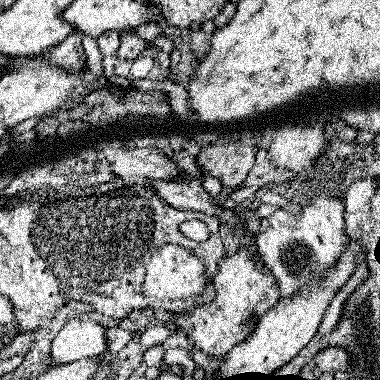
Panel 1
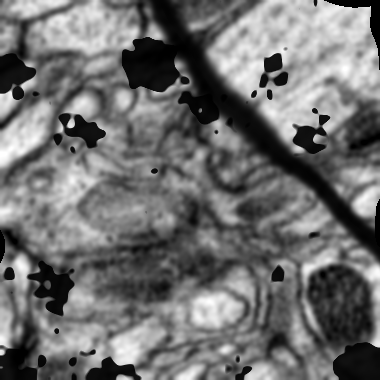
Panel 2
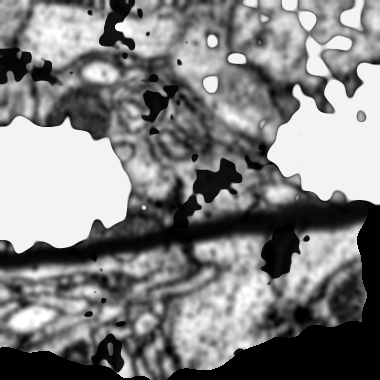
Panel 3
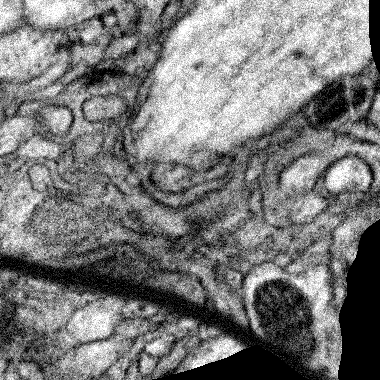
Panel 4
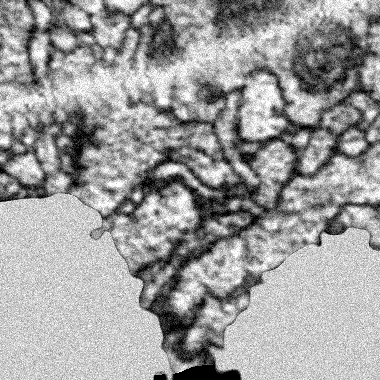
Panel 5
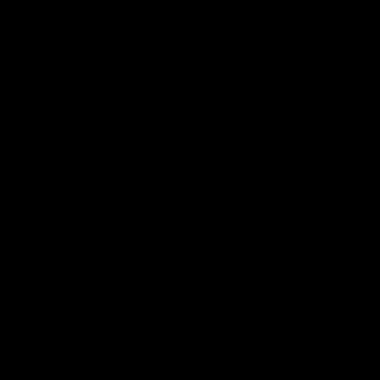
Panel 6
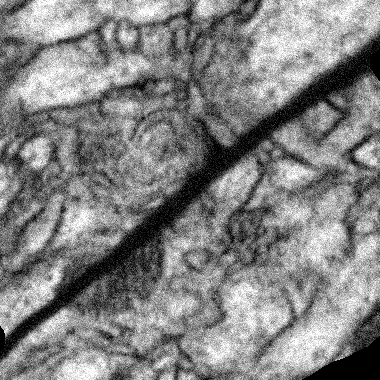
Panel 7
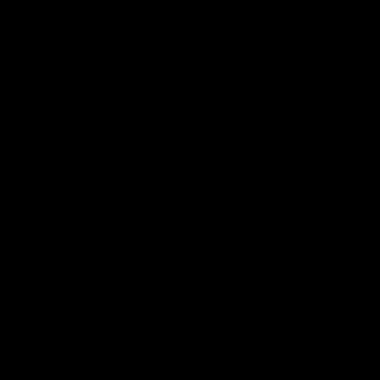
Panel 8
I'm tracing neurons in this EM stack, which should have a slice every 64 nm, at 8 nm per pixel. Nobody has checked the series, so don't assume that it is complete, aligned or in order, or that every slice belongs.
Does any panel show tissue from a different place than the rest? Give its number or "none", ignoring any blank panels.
5

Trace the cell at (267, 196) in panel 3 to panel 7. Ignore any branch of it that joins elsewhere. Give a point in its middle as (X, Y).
(288, 174)

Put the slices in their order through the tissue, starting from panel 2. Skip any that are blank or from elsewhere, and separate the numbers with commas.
2, 4, 1, 7, 3

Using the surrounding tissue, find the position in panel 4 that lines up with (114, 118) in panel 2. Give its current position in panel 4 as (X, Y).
(56, 135)

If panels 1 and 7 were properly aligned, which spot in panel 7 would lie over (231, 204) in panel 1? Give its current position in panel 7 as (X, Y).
(237, 229)

